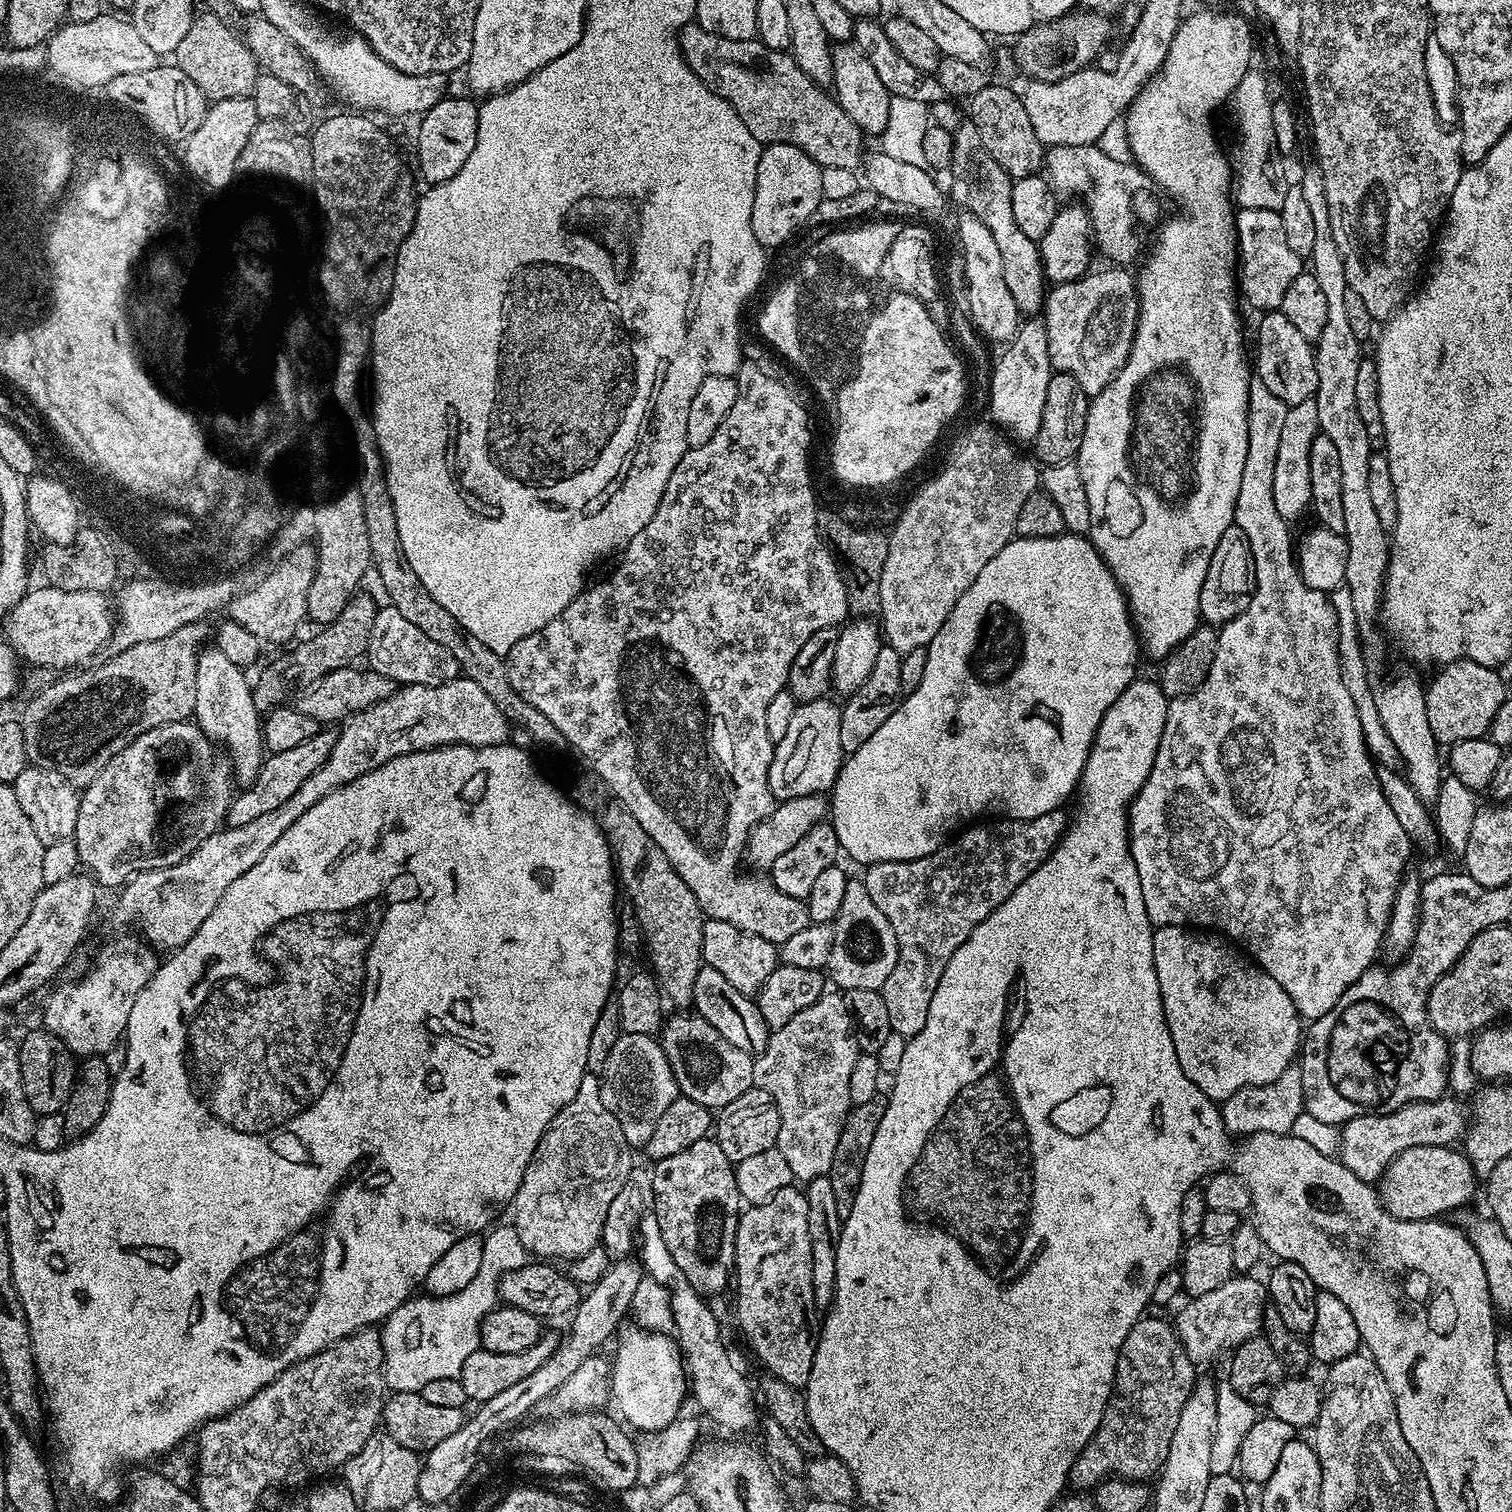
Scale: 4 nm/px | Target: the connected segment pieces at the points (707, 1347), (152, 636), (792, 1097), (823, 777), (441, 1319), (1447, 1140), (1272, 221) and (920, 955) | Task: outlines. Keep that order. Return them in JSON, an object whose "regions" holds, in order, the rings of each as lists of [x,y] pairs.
{"regions":[[[[648,1214],[648,1217],[644,1220],[644,1225],[640,1228],[640,1253],[638,1253],[639,1259],[642,1261],[642,1268],[647,1275],[653,1276],[658,1282],[662,1285],[668,1287],[671,1296],[671,1310],[672,1310],[672,1319],[674,1319],[674,1332],[676,1335],[676,1341],[680,1345],[681,1355],[684,1357],[685,1373],[689,1381],[690,1394],[694,1396],[697,1404],[700,1406],[701,1410],[716,1424],[722,1426],[724,1429],[730,1431],[727,1433],[736,1434],[732,1432],[742,1432],[748,1430],[755,1426],[756,1422],[759,1423],[760,1417],[758,1418],[756,1414],[756,1404],[754,1398],[756,1399],[756,1394],[752,1385],[752,1388],[744,1376],[743,1372],[736,1366],[735,1362],[732,1360],[721,1336],[720,1336],[720,1326],[718,1320],[713,1312],[713,1310],[704,1302],[705,1297],[697,1291],[696,1288],[690,1285],[689,1279],[686,1278],[686,1274],[682,1274],[682,1270],[678,1270],[678,1266],[674,1262],[674,1258],[670,1258],[670,1254],[666,1250],[666,1242],[662,1242],[662,1234],[660,1233],[660,1227],[656,1221],[655,1215]]],[[[129,579],[125,588],[114,596],[114,627],[110,648],[113,653],[138,646],[138,642],[154,642],[174,634],[187,624],[199,624],[207,612],[223,609],[233,600],[234,590],[228,580],[204,580],[201,584],[171,584],[168,580]]],[[[828,990],[818,998],[818,1002],[814,1002],[814,1006],[806,1006],[806,1010],[794,1014],[786,1026],[775,1029],[768,1037],[766,1050],[755,1057],[755,1087],[765,1088],[778,1106],[780,1129],[775,1147],[782,1158],[786,1158],[797,1181],[807,1182],[826,1176],[834,1162],[834,1149],[838,1147],[838,1138],[854,1107],[850,1098],[850,1074],[854,1071],[857,1055],[856,1033],[848,1001],[839,991]]],[[[821,698],[814,702],[797,704],[787,727],[787,733],[781,741],[774,744],[772,761],[768,771],[768,785],[776,801],[803,800],[827,793],[834,786],[836,776],[840,773],[840,766],[846,759],[840,733],[840,708],[831,704],[831,699]]],[[[511,1223],[499,1224],[487,1229],[482,1246],[482,1266],[466,1285],[466,1290],[435,1298],[417,1295],[398,1306],[398,1310],[383,1321],[380,1341],[384,1347],[384,1383],[392,1392],[421,1392],[426,1383],[438,1378],[459,1377],[466,1358],[481,1351],[480,1323],[486,1313],[497,1307],[500,1277],[507,1269],[521,1268],[530,1260],[515,1227]]],[[[1416,1100],[1393,1112],[1377,1112],[1370,1116],[1356,1116],[1339,1129],[1340,1152],[1338,1159],[1350,1170],[1358,1174],[1362,1182],[1375,1185],[1383,1176],[1386,1166],[1402,1150],[1410,1146],[1452,1146],[1465,1135],[1470,1120],[1466,1108],[1456,1100]]],[[[1240,208],[1236,212],[1236,251],[1238,253],[1238,292],[1244,300],[1252,308],[1257,308],[1257,313],[1275,312],[1282,306],[1282,298],[1286,298],[1286,290],[1290,290],[1290,282],[1294,282],[1294,278],[1298,278],[1300,273],[1305,271],[1306,264],[1301,256],[1294,254],[1294,250],[1290,250],[1290,245],[1286,242],[1286,233],[1282,227],[1282,218],[1279,212],[1274,210],[1254,210],[1253,208]]],[[[1057,810],[1050,814],[1042,814],[1042,818],[1034,818],[1033,820],[1009,820],[1007,818],[993,820],[996,820],[993,824],[980,824],[977,828],[965,827],[959,835],[949,839],[937,852],[929,856],[903,860],[902,862],[878,862],[867,865],[863,869],[862,879],[866,890],[870,893],[870,898],[878,905],[878,910],[882,910],[882,914],[886,914],[890,926],[894,926],[894,938],[898,938],[898,962],[894,962],[894,970],[890,973],[890,978],[886,978],[882,989],[886,1011],[890,1014],[890,1026],[897,1037],[917,1036],[922,1030],[922,1026],[926,1026],[926,1014],[930,1014],[930,998],[934,998],[934,990],[938,990],[938,982],[946,970],[946,962],[950,962],[950,954],[954,954],[954,950],[958,950],[958,946],[962,946],[962,942],[966,942],[966,938],[970,938],[974,929],[994,910],[998,910],[998,906],[1002,906],[1002,902],[1006,902],[1006,898],[1010,898],[1010,894],[1014,894],[1014,890],[1018,890],[1018,886],[1022,886],[1022,882],[1026,882],[1026,878],[1030,878],[1030,874],[1034,874],[1034,870],[1038,870],[1038,866],[1042,866],[1046,862],[1046,858],[1056,848],[1060,837],[1064,835],[1070,823],[1070,816],[1067,811]]]]}

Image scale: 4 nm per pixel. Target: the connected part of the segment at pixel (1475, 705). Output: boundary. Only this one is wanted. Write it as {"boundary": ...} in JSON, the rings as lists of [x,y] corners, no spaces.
{"boundary":[[[1451,660],[1437,667],[1432,681],[1424,689],[1426,719],[1437,745],[1451,746],[1467,740],[1478,740],[1489,735],[1494,714],[1505,700],[1504,680],[1496,668],[1487,668],[1473,660]]]}

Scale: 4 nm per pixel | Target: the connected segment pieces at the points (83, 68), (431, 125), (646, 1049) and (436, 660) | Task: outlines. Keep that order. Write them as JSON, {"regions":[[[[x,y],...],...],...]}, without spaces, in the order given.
{"regions":[[[[105,14],[94,18],[94,22],[78,22],[77,24],[68,22],[57,28],[46,41],[46,49],[48,48],[46,64],[52,67],[51,75],[69,85],[79,86],[84,90],[96,90],[99,84],[100,87],[107,86],[114,78],[118,78],[118,74],[135,74],[138,70],[150,70],[156,67],[157,52],[150,50],[150,45],[139,36],[138,30],[134,30],[131,19],[124,17],[123,20],[120,16],[123,15]]],[[[453,94],[445,95],[443,100],[439,100],[431,110],[423,113],[419,117],[418,123],[420,123],[420,129],[416,132],[416,160],[420,163],[419,175],[422,177],[424,175],[425,185],[431,186],[434,184],[441,184],[446,182],[450,178],[454,178],[454,174],[458,174],[458,170],[462,170],[462,166],[466,166],[466,158],[470,158],[470,154],[474,151],[474,142],[478,142],[478,118],[480,117],[480,110],[475,99],[469,98],[467,95],[464,96],[452,96]]],[[[624,1032],[618,1042],[614,1042],[598,1075],[602,1106],[606,1106],[606,1110],[618,1118],[618,1126],[622,1126],[626,1142],[633,1149],[643,1149],[650,1142],[650,1134],[654,1134],[654,1126],[658,1126],[658,1118],[666,1114],[670,1102],[674,1102],[678,1095],[676,1079],[670,1070],[664,1047],[656,1036]]],[[[391,606],[381,607],[374,618],[374,630],[370,630],[370,646],[366,653],[367,667],[392,680],[393,685],[442,686],[461,675],[454,654],[446,646],[432,641],[414,622]]]]}

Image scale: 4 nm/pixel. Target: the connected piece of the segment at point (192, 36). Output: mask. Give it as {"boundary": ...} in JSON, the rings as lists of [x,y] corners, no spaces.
{"boundary":[[[211,14],[197,15],[193,19],[190,30],[178,42],[174,53],[174,63],[181,68],[202,90],[204,99],[209,102],[225,100],[226,98],[238,98],[239,96],[251,96],[254,90],[254,82],[258,75],[258,65],[254,54],[250,54],[247,44],[231,28],[227,19],[220,19]]]}

